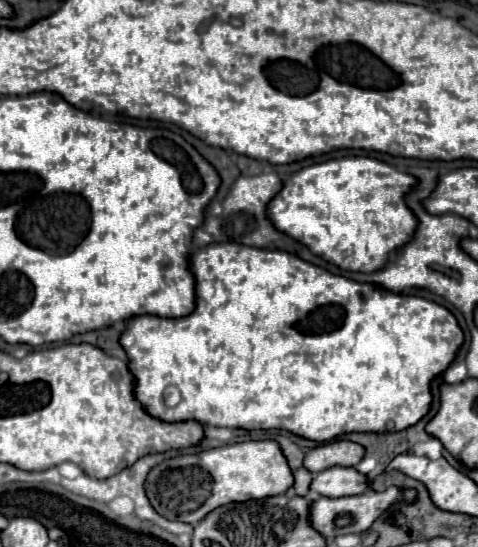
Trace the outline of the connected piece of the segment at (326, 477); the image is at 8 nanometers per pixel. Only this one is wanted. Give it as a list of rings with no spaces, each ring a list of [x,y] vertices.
[[[332,466],[332,468],[326,468],[326,470],[318,472],[318,474],[314,474],[310,490],[320,494],[320,496],[340,498],[340,496],[354,496],[354,494],[366,492],[368,482],[354,468]]]

